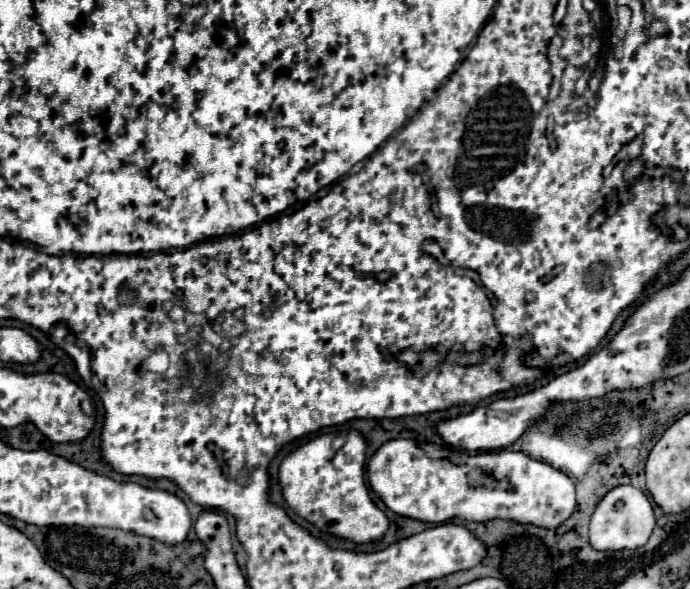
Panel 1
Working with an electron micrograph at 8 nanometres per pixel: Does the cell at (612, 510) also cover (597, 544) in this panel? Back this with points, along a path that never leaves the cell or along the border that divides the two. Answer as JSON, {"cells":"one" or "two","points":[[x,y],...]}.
{"cells":"one","points":[[612,530]]}

